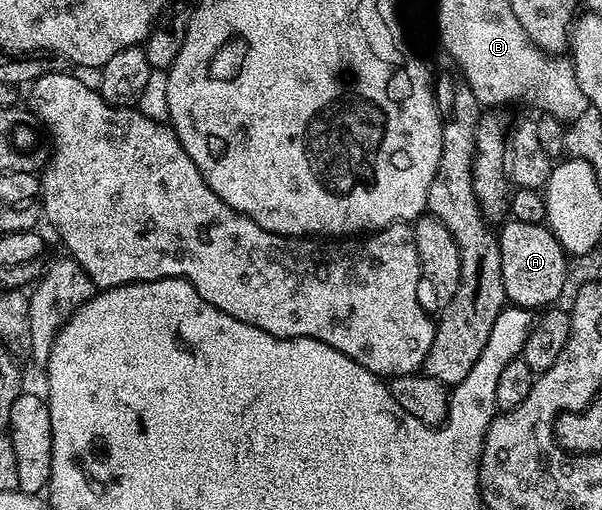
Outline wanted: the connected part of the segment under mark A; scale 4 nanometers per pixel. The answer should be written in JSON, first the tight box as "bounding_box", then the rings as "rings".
{"bounding_box":[497,220,568,312],"rings":[[[513,220],[503,221],[502,224],[497,236],[507,303],[531,312],[557,303],[554,301],[566,290],[568,253],[565,248],[546,224],[524,224]]]}

